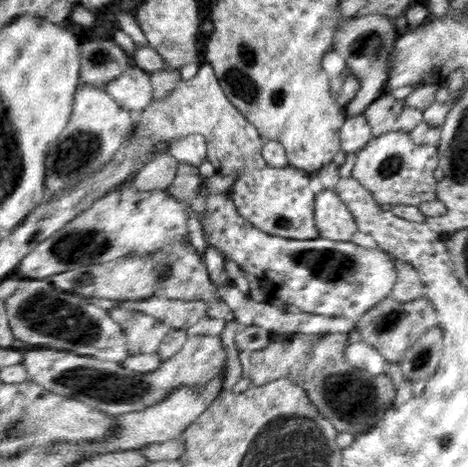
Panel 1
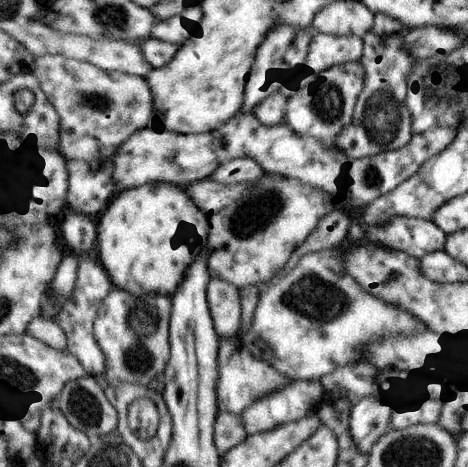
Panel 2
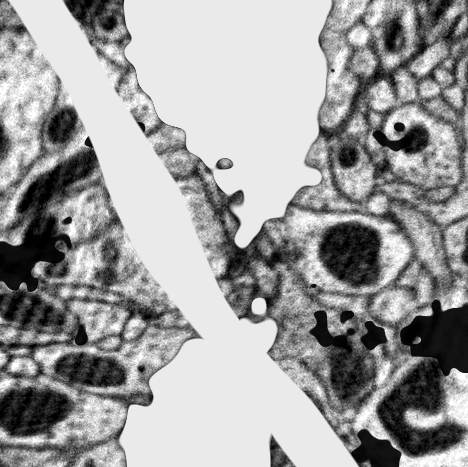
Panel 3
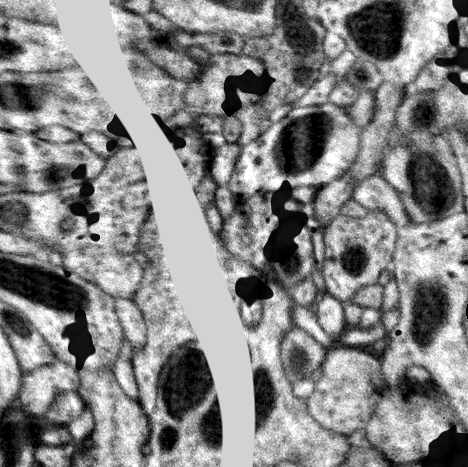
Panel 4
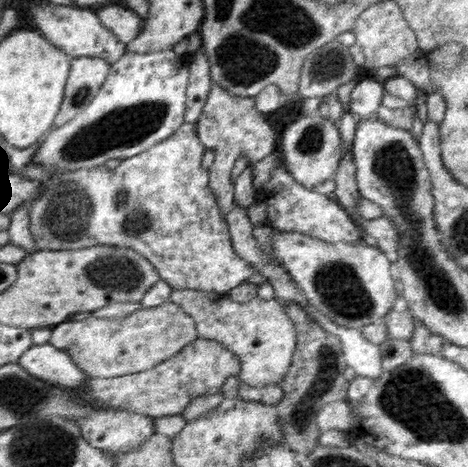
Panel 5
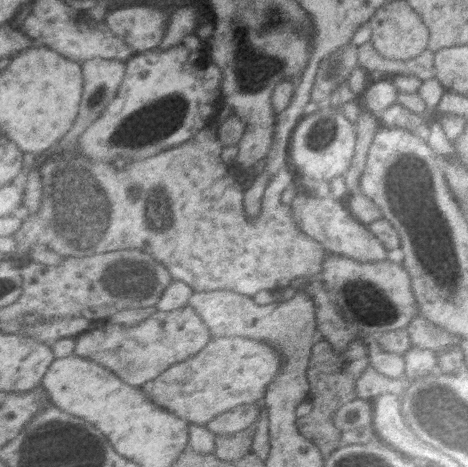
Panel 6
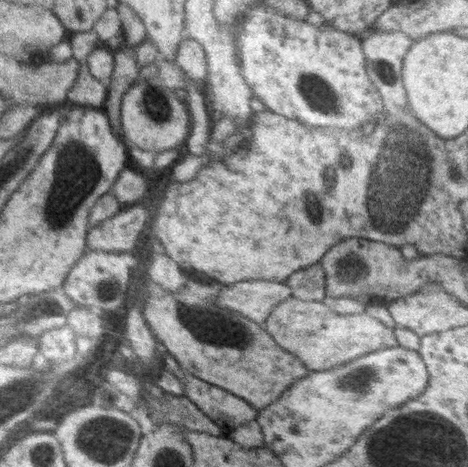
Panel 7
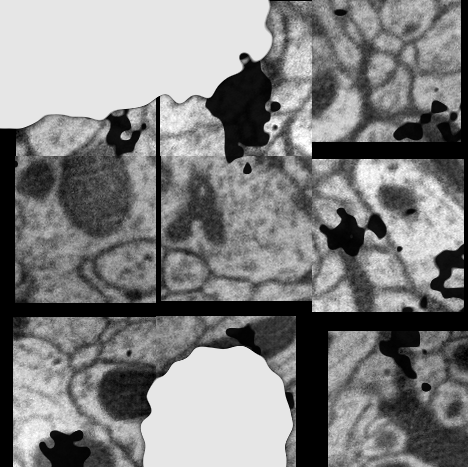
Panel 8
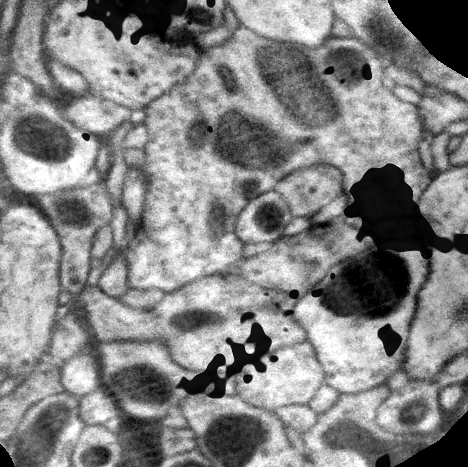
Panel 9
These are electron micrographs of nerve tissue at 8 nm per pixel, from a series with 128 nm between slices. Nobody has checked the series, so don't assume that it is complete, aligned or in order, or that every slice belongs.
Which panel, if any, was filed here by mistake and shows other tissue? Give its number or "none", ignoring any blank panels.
2

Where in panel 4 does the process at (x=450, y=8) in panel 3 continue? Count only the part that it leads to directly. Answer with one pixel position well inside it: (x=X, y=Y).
(x=304, y=317)

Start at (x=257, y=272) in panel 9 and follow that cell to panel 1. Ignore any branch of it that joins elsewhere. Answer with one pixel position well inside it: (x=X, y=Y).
(x=99, y=383)

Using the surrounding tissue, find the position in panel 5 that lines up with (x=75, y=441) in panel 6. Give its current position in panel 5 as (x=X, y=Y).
(x=60, y=433)

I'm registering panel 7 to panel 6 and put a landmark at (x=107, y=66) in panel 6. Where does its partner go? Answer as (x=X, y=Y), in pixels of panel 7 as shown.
(x=387, y=48)

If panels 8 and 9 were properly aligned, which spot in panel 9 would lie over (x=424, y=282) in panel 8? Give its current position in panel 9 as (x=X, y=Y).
(x=53, y=349)

